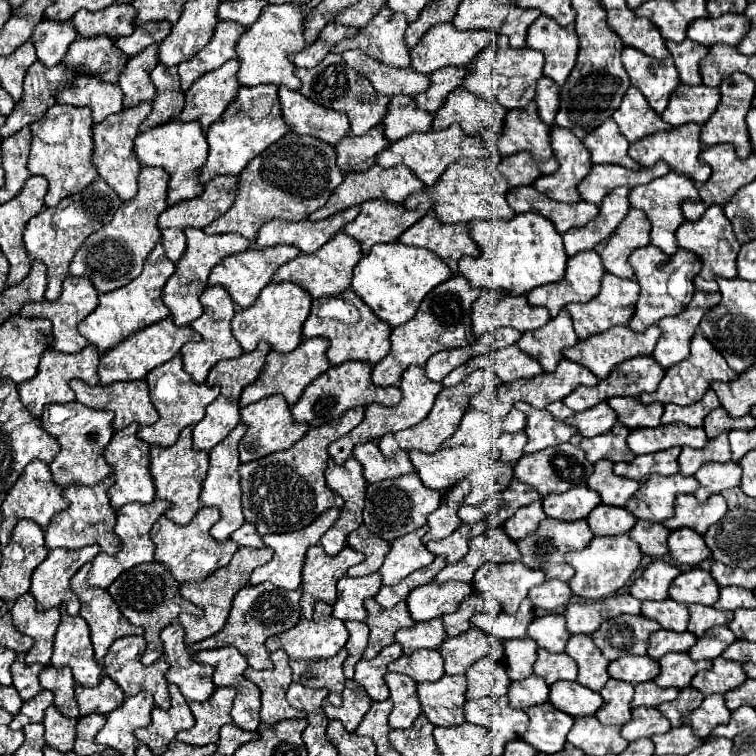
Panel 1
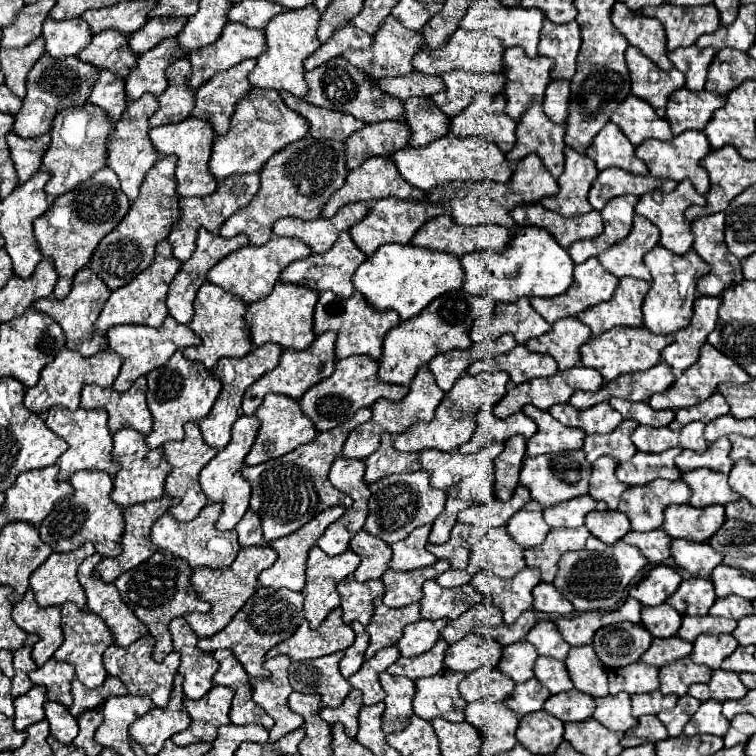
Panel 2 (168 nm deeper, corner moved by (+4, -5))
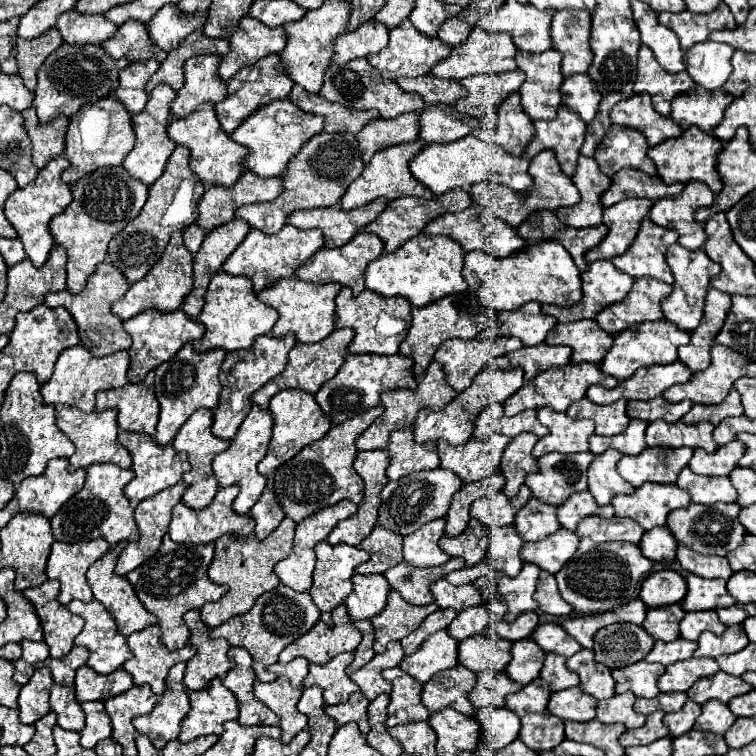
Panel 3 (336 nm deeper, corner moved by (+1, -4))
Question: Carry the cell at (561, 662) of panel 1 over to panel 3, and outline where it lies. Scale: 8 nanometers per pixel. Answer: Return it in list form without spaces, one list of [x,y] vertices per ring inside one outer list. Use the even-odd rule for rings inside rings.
[[[554,652],[546,654],[540,678],[544,682],[548,682],[548,686],[550,686],[552,692],[578,686],[578,682],[580,682],[578,676],[566,668],[566,658],[560,656],[560,654],[554,654]]]

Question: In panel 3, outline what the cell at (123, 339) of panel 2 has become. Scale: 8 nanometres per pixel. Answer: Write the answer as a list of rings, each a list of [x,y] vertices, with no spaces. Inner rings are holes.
[[[148,310],[144,314],[138,314],[124,322],[124,330],[132,336],[132,348],[130,354],[130,368],[128,368],[128,382],[142,382],[150,370],[160,366],[162,362],[170,360],[186,342],[192,342],[196,338],[204,336],[204,326],[198,320],[192,320],[184,314],[184,310],[174,312],[160,312],[160,310]]]

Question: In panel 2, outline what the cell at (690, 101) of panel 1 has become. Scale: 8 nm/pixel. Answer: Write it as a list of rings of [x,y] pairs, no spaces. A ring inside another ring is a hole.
[[[681,89],[669,97],[667,103],[667,121],[673,135],[679,135],[687,129],[703,131],[709,123],[715,109],[725,105],[725,97],[709,91],[689,91]]]

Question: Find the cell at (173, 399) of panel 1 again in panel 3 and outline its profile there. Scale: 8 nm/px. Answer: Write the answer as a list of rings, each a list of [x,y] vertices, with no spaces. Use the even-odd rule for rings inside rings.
[[[184,344],[182,350],[168,362],[160,364],[156,368],[156,398],[160,402],[160,420],[156,426],[154,440],[158,444],[170,444],[174,436],[178,434],[180,426],[190,418],[192,412],[198,408],[214,408],[218,404],[220,396],[220,382],[218,382],[218,370],[224,362],[226,352],[224,350],[208,350],[204,354],[194,352],[192,344]]]

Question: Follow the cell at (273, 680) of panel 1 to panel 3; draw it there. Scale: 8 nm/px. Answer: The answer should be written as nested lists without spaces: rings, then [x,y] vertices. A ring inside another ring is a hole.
[[[296,658],[288,664],[274,664],[272,672],[276,674],[276,680],[272,684],[254,682],[254,694],[260,702],[264,702],[268,708],[276,712],[280,718],[282,736],[280,742],[290,742],[300,730],[306,728],[306,716],[298,712],[296,704],[302,696],[302,680],[308,674],[308,660]]]

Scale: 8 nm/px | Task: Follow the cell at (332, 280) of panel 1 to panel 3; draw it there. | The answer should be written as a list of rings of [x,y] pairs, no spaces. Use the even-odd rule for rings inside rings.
[[[358,232],[356,238],[352,238],[346,246],[342,248],[322,248],[318,250],[306,264],[302,264],[296,270],[296,276],[306,282],[340,282],[342,286],[350,286],[354,296],[358,296],[364,290],[364,270],[366,266],[376,260],[384,250],[384,242],[378,236],[372,236],[368,232]]]

